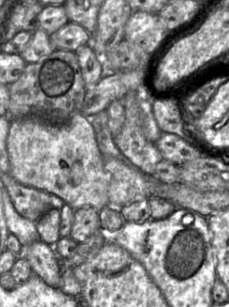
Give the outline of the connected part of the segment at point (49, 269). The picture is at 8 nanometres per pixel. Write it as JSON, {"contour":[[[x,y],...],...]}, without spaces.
{"contour":[[[41,240],[24,247],[24,256],[33,274],[39,276],[48,286],[60,289],[61,259],[57,256],[54,246]]]}

